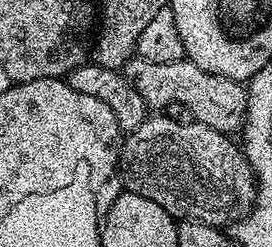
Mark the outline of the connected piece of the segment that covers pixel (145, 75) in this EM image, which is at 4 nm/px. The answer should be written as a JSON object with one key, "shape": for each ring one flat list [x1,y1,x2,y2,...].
{"shape":[[136,56,127,63,125,75,149,108,164,108,173,101,180,101,193,114,196,122,228,136,242,131,247,121,247,91,244,83,205,72,192,62,184,60,173,64,153,64]]}

